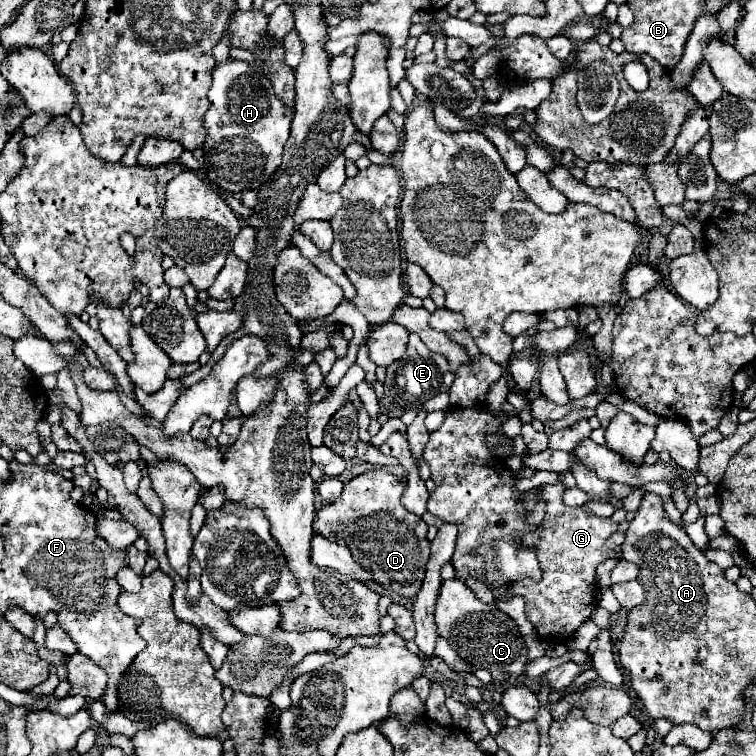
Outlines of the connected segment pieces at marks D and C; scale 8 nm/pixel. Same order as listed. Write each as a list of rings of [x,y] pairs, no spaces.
[[[384,469],[366,471],[344,483],[342,495],[336,503],[324,505],[316,513],[314,529],[326,533],[332,541],[342,541],[342,545],[352,551],[354,561],[372,575],[374,585],[400,597],[416,597],[430,555],[430,543],[426,539],[428,525],[422,517],[404,509],[404,491],[406,483],[396,475]]]
[[[450,579],[442,583],[434,617],[438,625],[438,635],[448,639],[450,645],[456,649],[456,653],[464,661],[468,661],[470,665],[488,669],[494,681],[498,681],[500,677],[524,675],[528,657],[526,657],[526,647],[518,631],[518,625],[498,607],[490,607],[478,601],[474,593],[466,589],[466,585],[462,585],[460,579]]]

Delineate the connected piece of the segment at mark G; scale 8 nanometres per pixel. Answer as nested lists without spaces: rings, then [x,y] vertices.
[[[562,481],[554,485],[542,485],[538,491],[526,493],[520,503],[526,511],[532,511],[538,503],[546,505],[542,525],[522,537],[524,547],[534,547],[542,579],[534,581],[524,577],[508,587],[508,595],[520,595],[526,601],[526,617],[538,631],[538,635],[548,643],[566,643],[580,625],[584,625],[598,605],[598,585],[596,567],[614,557],[614,551],[606,547],[608,537],[618,529],[612,517],[600,517],[586,511],[584,505],[568,507],[562,501],[566,485]]]

